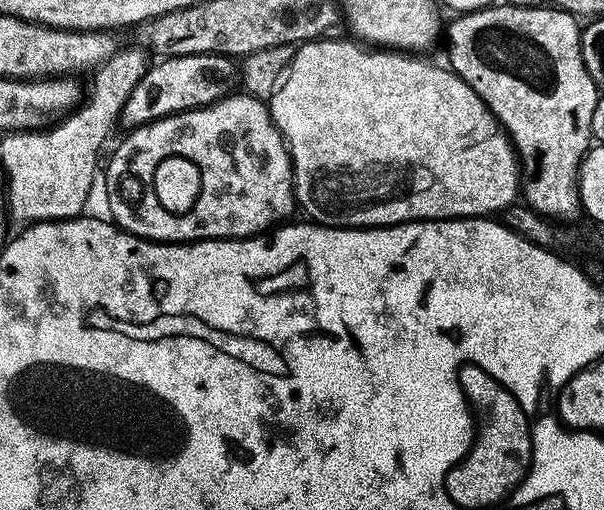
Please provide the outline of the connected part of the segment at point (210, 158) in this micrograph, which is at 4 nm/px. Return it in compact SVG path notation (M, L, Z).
M234 93L210 107L185 111L182 115L167 117L163 122L136 128L135 142L141 147L145 143L165 143L165 151L173 151L172 158L191 161L202 178L202 187L213 187L213 207L217 207L217 199L221 199L221 191L225 191L225 195L229 195L231 221L240 223L244 229L271 223L273 215L282 215L287 209L298 206L289 146L275 125L272 110L248 93Z

